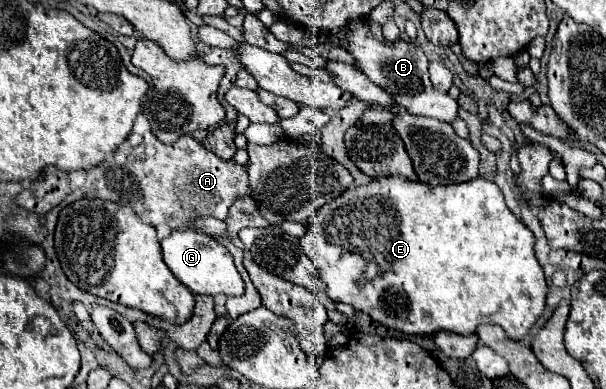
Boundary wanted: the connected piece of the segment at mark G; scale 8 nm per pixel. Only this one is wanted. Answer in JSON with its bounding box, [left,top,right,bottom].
[160,228,244,296]

